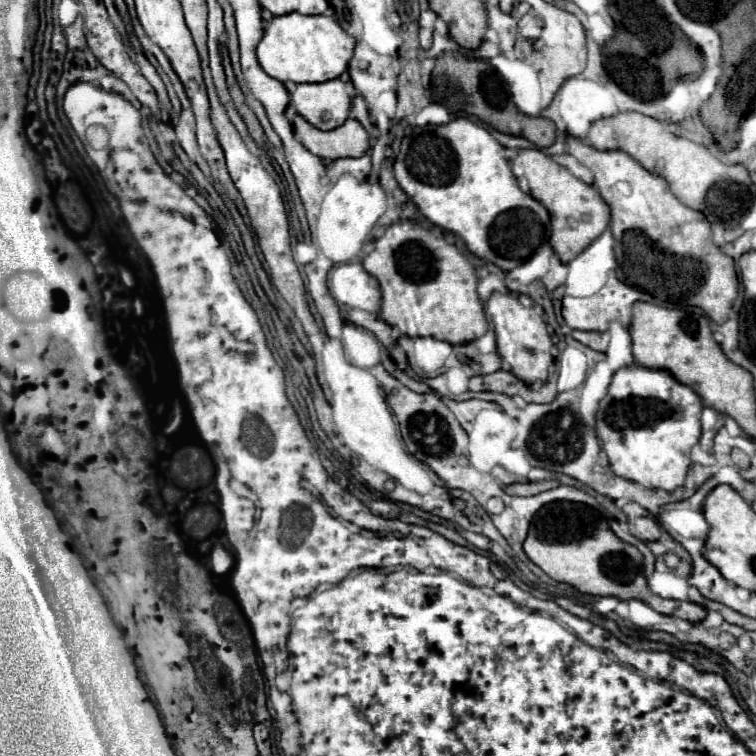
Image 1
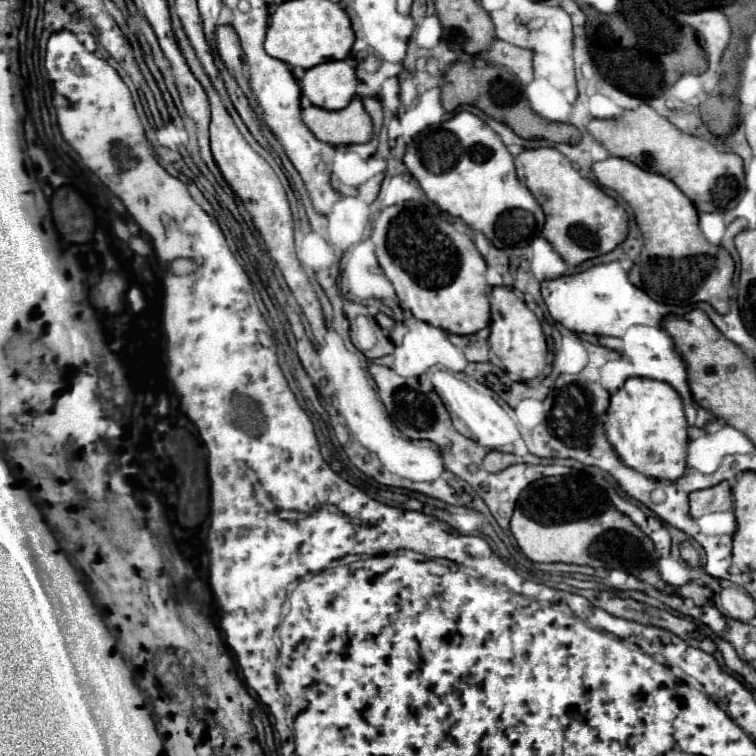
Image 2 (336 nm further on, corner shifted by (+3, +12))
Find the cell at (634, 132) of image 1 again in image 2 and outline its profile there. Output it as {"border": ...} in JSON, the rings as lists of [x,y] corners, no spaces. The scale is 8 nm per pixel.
{"border":[[[642,104],[634,110],[624,110],[618,118],[590,120],[588,132],[608,150],[608,154],[626,158],[648,172],[656,172],[672,180],[700,212],[726,212],[732,208],[732,196],[734,206],[742,196],[744,170],[740,176],[742,158],[738,154],[718,152],[708,140],[680,132],[648,104]]]}

